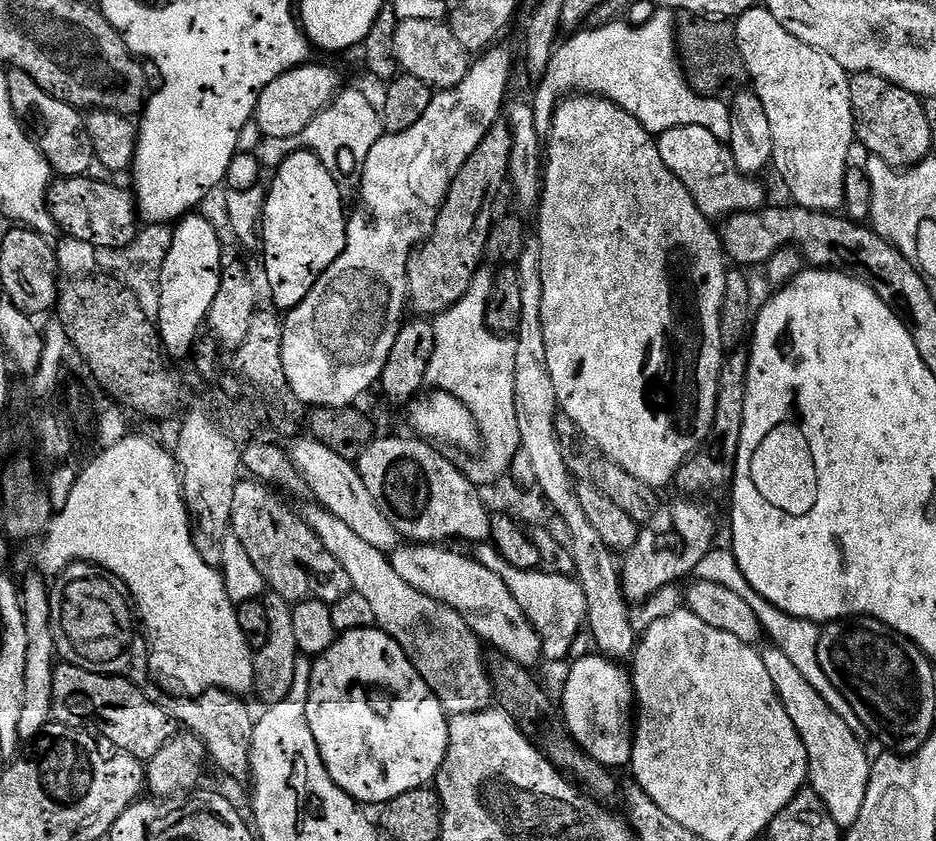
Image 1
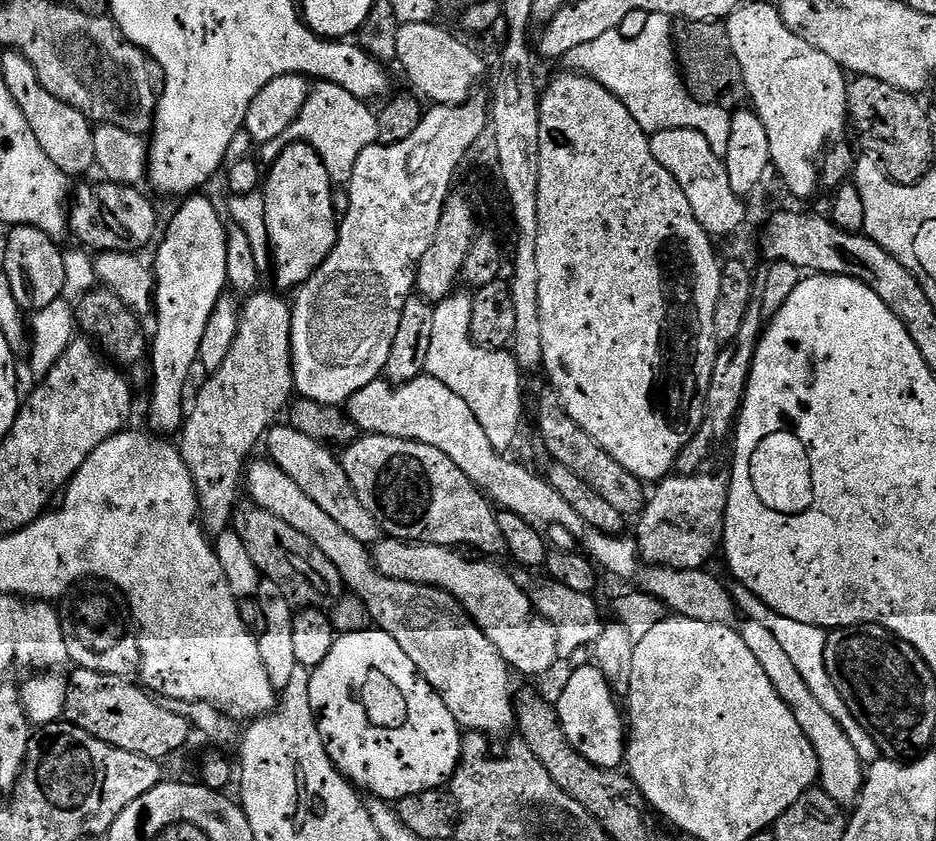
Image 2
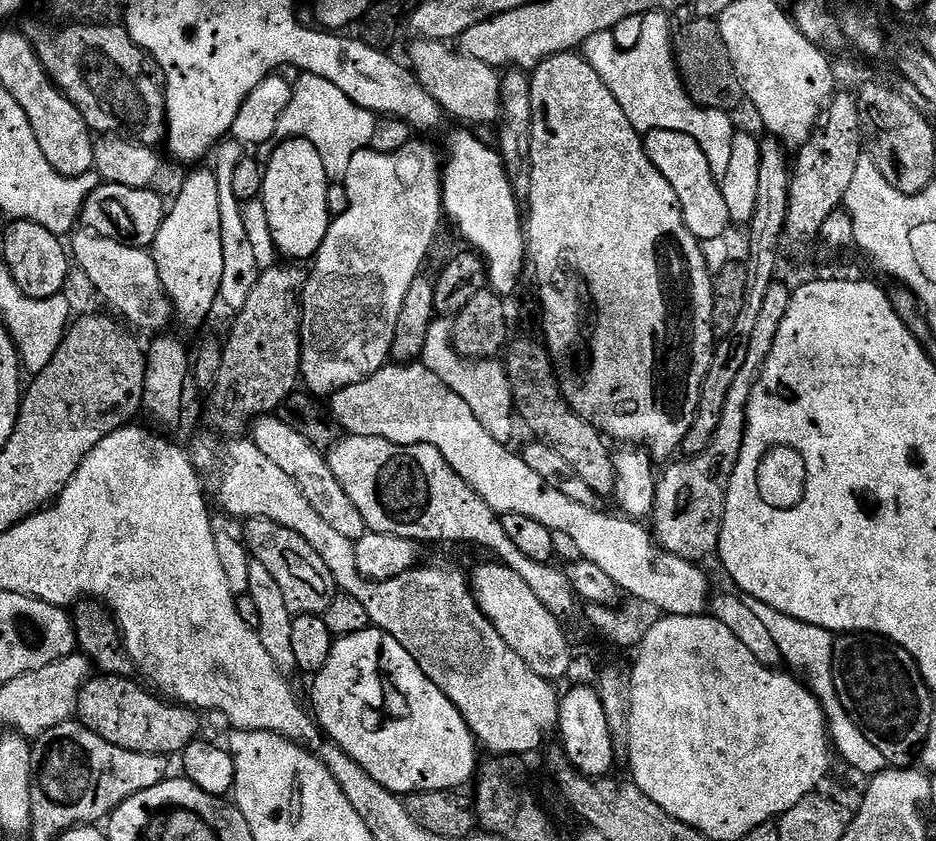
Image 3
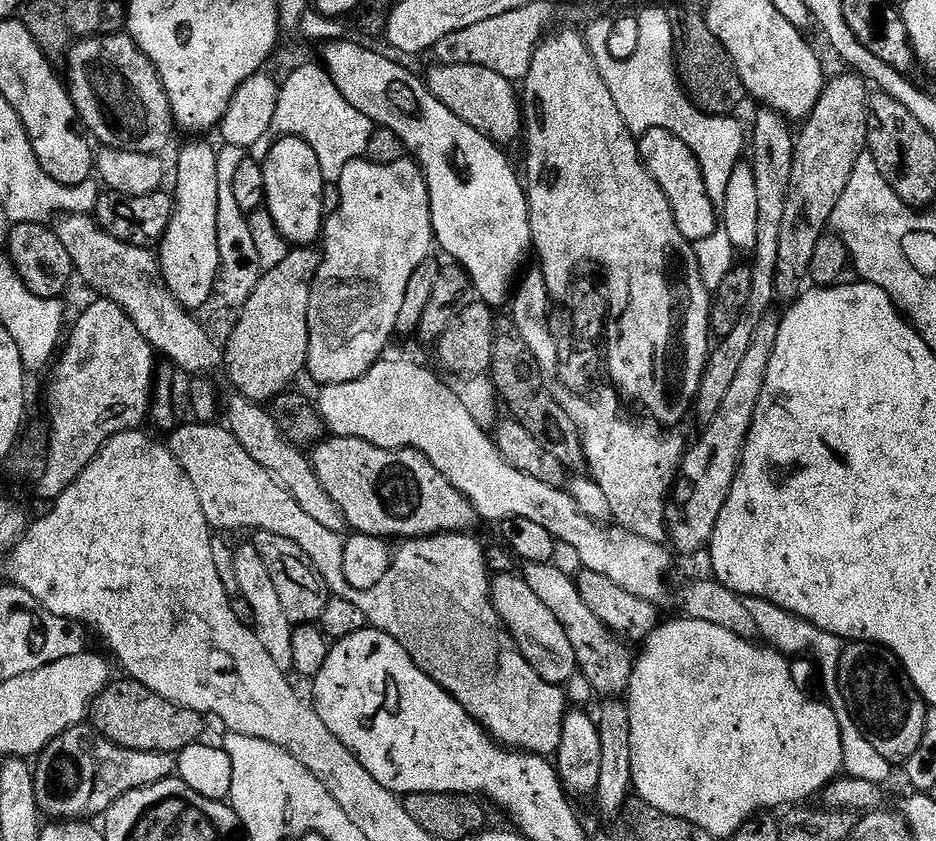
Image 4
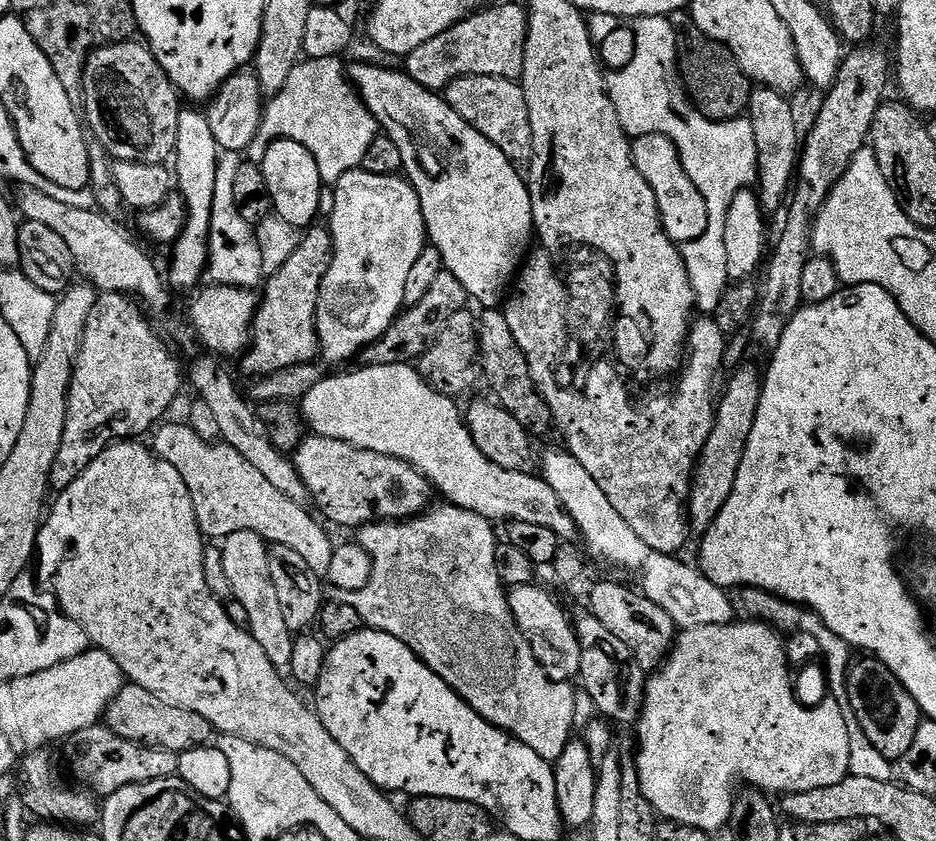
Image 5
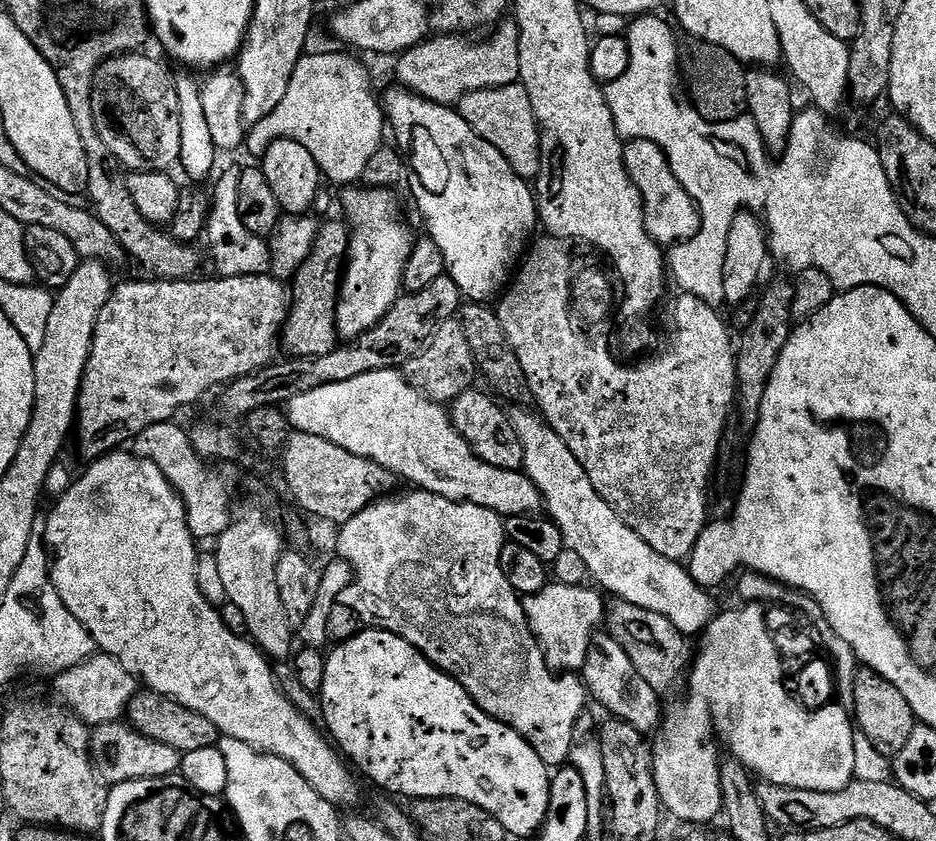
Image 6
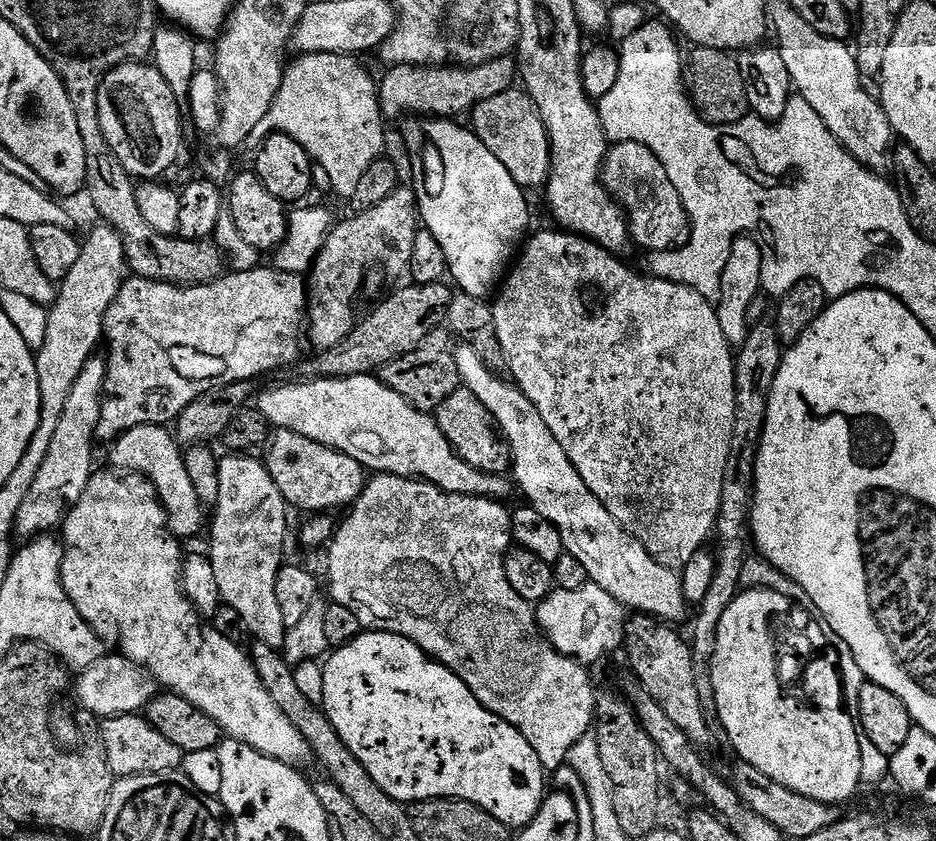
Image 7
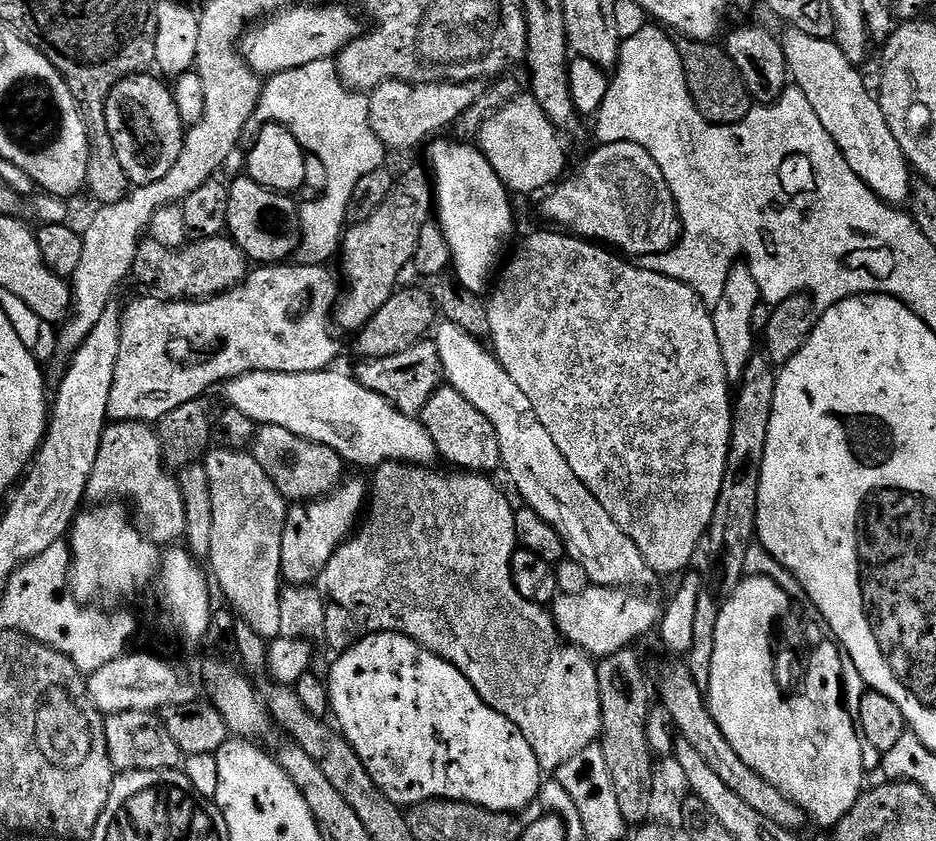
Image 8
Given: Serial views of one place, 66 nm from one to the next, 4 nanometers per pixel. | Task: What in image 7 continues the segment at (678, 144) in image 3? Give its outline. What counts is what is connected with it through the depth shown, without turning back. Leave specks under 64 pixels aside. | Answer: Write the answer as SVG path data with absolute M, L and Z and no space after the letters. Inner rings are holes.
M638 142L613 143L604 159L602 179L612 199L624 209L633 245L645 248L645 253L670 252L681 248L692 237L692 226L682 206L674 182L666 174L662 162L646 146Z

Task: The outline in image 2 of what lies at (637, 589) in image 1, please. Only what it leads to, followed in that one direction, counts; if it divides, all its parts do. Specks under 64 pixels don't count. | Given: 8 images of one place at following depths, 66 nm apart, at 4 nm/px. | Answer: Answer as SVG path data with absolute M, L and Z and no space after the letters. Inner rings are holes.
M669 474L655 485L656 493L647 497L643 512L639 513L640 525L636 528L634 539L640 559L648 566L667 566L670 568L703 569L712 555L717 555L724 538L724 515L728 505L728 480L720 476L681 476Z

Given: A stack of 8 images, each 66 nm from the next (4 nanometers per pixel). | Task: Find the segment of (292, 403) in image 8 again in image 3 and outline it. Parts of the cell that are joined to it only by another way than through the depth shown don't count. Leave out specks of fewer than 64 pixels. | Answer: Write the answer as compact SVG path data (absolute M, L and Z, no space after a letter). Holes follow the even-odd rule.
M413 362L405 366L385 366L380 368L370 378L366 378L362 382L358 382L354 386L346 386L346 390L338 390L330 397L330 407L332 416L340 424L341 429L345 433L353 436L377 436L384 438L395 444L429 444L438 450L438 454L442 454L442 458L446 460L448 465L454 470L454 474L458 474L458 478L462 478L462 482L466 482L483 500L486 506L490 506L492 511L500 516L509 516L510 514L523 514L525 518L534 518L534 522L542 522L542 526L551 528L553 532L561 532L571 538L578 545L581 557L590 562L594 562L594 566L600 569L609 576L614 583L619 586L621 593L627 594L631 599L641 600L642 602L650 602L656 606L661 614L665 616L702 616L705 615L706 609L710 604L710 591L708 592L708 576L703 572L703 567L697 566L691 560L683 560L674 554L665 552L659 544L656 543L651 531L643 523L635 520L629 520L623 515L615 514L616 516L607 516L606 513L600 512L593 508L579 505L578 502L571 501L566 498L566 494L558 494L558 490L554 490L554 486L546 486L546 482L542 482L542 478L538 478L538 474L534 474L534 470L530 470L530 466L526 466L521 455L511 452L511 447L508 444L500 444L494 438L490 438L490 434L486 434L486 430L482 430L482 422L478 422L478 418L474 418L474 410L470 410L470 406L466 406L466 402L462 402L462 398L458 398L458 394L454 394L454 390L450 390L450 386L446 386L446 382L442 382L442 378L438 378L438 374L434 374L422 362Z

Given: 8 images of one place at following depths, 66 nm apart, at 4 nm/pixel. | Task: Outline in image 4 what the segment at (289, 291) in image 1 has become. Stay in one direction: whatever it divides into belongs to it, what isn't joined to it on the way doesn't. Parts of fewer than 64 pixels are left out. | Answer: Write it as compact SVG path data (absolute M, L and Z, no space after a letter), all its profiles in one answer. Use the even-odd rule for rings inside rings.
M282 136L269 148L268 157L262 163L266 174L264 203L274 226L289 245L315 245L321 239L326 219L326 181L322 166L318 166L318 154L314 154L314 150L310 150L310 146L302 138Z

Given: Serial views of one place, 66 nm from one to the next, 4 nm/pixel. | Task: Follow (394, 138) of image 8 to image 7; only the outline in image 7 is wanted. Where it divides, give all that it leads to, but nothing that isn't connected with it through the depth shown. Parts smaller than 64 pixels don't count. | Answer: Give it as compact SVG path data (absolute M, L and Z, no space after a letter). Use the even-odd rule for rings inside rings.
M511 55L502 58L494 58L485 64L475 64L473 68L463 66L421 66L419 64L394 64L387 69L388 72L378 84L380 93L380 110L385 117L392 116L403 117L405 114L411 114L416 118L456 118L459 112L467 113L476 107L477 104L486 102L486 98L494 98L506 90L514 87L518 80L518 64Z

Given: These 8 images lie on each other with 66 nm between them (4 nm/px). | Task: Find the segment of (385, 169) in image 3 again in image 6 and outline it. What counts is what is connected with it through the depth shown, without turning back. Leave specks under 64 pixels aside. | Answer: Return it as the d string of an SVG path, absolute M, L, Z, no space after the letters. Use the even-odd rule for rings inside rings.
M348 186L344 192L343 219L350 229L346 267L336 297L334 323L341 341L357 340L369 332L402 295L406 262L412 253L414 236L400 221L400 204L386 188Z

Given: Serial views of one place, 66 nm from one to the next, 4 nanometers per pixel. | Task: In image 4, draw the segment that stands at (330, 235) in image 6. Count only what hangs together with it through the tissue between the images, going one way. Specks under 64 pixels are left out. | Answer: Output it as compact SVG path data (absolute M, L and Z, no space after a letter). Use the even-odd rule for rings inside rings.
M296 246L289 251L286 258L282 258L282 262L278 262L278 266L274 266L274 270L264 272L260 277L260 281L257 286L254 287L253 293L250 294L248 301L244 304L244 307L239 310L239 316L237 318L237 325L234 328L234 334L230 337L228 347L223 349L224 362L222 365L223 371L228 371L228 380L233 384L235 391L239 395L246 397L250 402L271 402L278 396L283 396L285 392L289 391L293 387L292 384L296 380L296 375L299 372L303 373L308 366L308 351L310 350L310 326L308 325L308 315L310 314L310 294L312 293L312 283L314 278L318 274L320 269L320 262L322 256L315 247L312 246Z

